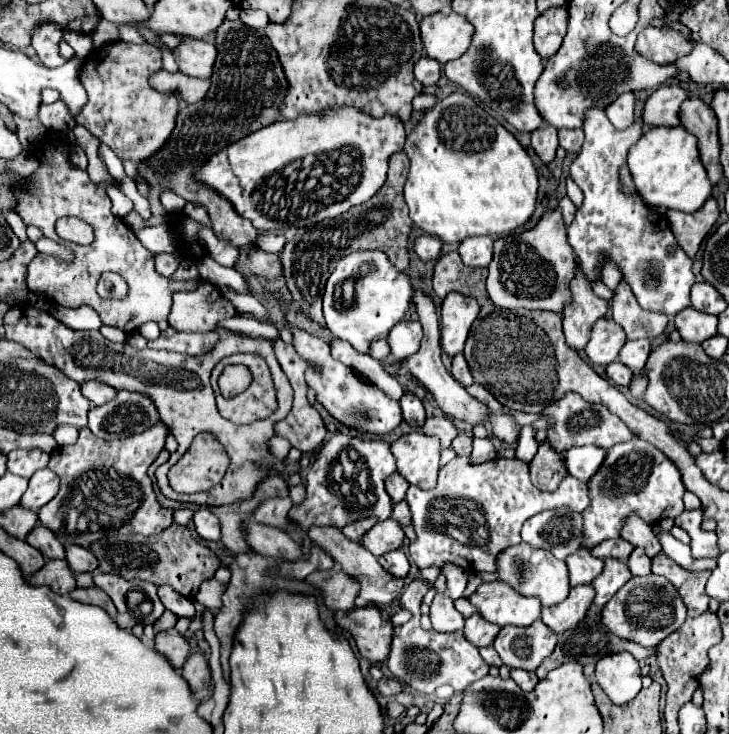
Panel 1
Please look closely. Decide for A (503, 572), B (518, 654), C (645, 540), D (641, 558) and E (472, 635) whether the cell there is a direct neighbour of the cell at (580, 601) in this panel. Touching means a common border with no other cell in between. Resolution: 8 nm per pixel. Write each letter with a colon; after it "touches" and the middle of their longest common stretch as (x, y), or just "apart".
A: touches (559, 602)
B: touches (548, 626)
C: apart
D: apart
E: apart

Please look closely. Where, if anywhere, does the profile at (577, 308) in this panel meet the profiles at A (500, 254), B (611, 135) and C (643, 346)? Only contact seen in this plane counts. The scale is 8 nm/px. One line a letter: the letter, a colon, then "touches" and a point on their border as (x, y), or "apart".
A: touches (571, 292)
B: touches (585, 277)
C: apart

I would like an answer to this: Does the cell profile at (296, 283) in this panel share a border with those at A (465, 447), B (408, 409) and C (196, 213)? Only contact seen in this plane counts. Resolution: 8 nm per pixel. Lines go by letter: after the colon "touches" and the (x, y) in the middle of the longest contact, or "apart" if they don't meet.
A: apart
B: apart
C: apart

